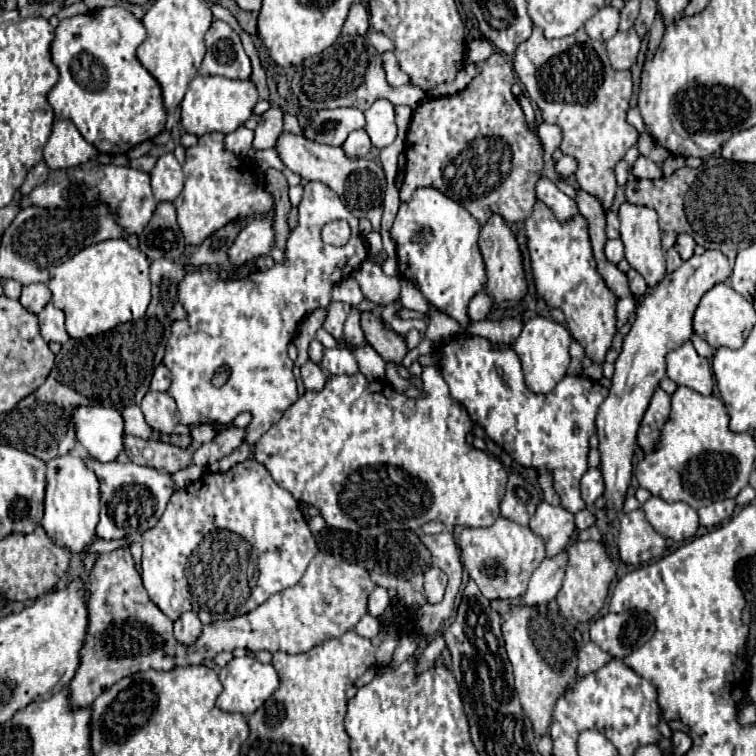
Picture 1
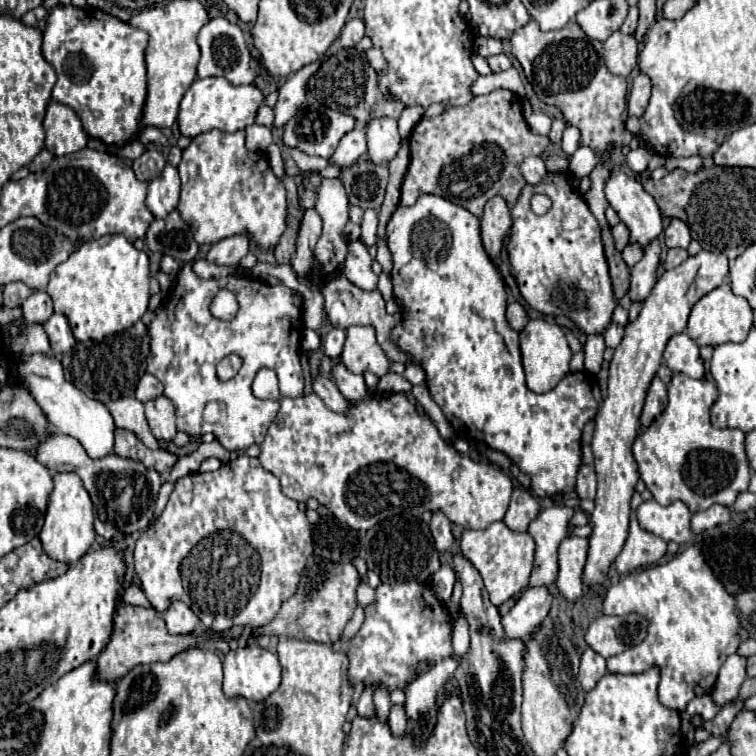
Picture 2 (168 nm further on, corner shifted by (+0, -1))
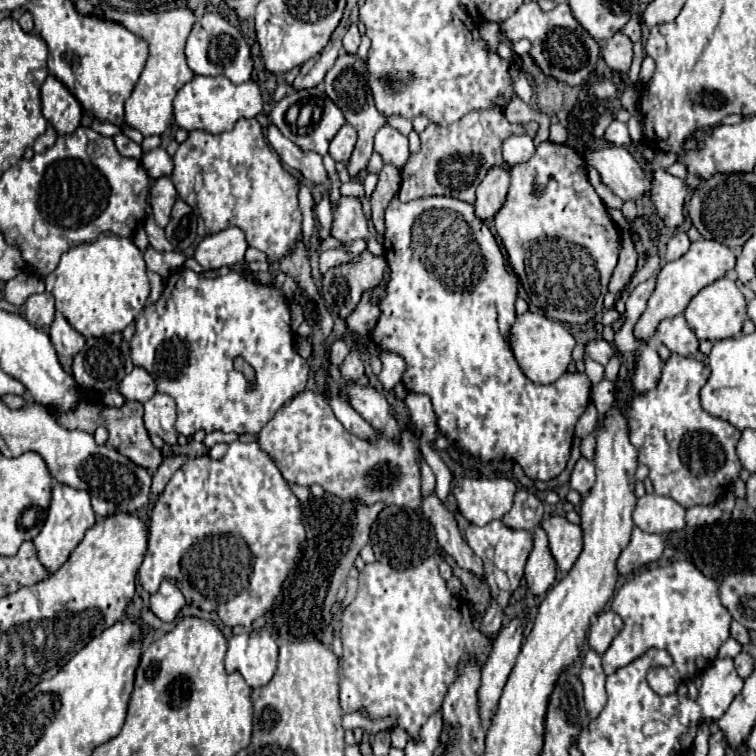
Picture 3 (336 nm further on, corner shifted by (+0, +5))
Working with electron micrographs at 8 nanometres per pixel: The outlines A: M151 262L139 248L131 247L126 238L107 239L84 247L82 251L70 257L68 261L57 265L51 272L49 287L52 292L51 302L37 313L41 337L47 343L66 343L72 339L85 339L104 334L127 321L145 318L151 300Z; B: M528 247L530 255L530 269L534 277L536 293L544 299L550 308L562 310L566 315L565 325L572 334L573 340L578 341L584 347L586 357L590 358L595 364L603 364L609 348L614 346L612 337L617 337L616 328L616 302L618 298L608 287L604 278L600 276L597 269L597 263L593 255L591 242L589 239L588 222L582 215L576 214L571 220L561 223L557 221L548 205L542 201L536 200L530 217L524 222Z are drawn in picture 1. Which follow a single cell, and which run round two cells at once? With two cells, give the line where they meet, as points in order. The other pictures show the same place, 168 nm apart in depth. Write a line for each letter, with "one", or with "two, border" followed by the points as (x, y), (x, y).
A: two, border (50, 302), (63, 312), (65, 331), (70, 338)
B: one

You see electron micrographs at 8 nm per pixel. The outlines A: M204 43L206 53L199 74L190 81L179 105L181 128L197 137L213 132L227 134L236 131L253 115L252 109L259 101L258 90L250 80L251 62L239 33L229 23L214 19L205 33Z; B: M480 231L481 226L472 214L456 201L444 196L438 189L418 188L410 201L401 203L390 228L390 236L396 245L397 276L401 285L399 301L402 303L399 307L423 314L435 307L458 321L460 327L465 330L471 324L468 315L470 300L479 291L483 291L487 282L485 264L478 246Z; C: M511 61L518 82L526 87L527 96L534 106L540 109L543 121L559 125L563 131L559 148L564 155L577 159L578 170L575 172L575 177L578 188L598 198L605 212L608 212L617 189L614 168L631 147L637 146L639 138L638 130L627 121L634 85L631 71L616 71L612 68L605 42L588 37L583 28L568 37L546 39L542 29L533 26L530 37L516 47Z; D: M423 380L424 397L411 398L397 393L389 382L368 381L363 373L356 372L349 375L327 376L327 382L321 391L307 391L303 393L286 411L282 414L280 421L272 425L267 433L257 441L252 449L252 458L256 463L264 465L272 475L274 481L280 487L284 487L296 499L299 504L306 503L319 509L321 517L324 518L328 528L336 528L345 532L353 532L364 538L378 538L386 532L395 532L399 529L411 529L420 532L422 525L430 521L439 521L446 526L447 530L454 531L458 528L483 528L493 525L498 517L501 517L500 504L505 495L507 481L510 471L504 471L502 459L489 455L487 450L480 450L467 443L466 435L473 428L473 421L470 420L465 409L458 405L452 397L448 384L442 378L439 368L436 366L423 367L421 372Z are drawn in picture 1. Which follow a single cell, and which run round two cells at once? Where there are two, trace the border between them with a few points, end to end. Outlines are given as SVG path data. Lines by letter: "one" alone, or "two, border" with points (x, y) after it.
A: two, border (199, 74), (217, 74), (228, 78), (249, 80)
B: two, border (399, 279), (405, 278), (409, 280), (431, 306)
C: one
D: one

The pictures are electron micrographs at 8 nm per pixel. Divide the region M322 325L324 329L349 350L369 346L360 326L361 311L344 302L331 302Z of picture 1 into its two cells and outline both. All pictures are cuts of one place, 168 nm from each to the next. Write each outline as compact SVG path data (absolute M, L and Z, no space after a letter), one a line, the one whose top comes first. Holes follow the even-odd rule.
M331 302L327 306L328 314L322 327L340 343L343 337L344 324L352 307L344 302Z
M353 306L346 318L343 329L343 337L341 339L341 344L349 350L369 346L360 326L360 317L361 311L359 311L357 306Z

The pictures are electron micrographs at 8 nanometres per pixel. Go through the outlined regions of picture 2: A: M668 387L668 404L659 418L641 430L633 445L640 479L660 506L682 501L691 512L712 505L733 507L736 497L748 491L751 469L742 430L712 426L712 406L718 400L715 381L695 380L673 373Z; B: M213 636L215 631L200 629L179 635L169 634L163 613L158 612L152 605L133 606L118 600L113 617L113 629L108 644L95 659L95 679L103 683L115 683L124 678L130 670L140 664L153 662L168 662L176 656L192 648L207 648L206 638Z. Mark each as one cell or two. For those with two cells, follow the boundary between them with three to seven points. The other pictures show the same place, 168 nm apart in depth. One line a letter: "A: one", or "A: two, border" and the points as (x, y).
A: one
B: one

